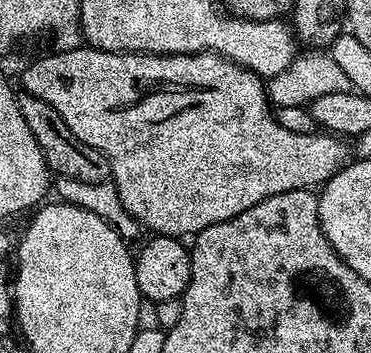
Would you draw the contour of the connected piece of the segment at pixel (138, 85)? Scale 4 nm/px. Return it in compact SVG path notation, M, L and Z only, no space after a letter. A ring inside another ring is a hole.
M80 46L51 50L48 56L35 60L23 72L22 91L29 96L41 98L41 102L49 102L57 114L85 142L85 146L93 146L93 150L101 150L111 167L110 179L115 185L117 194L129 210L129 214L142 226L148 228L148 233L176 238L193 238L201 230L209 226L217 226L217 222L225 222L229 218L237 218L241 210L249 210L249 206L257 206L257 202L265 202L265 198L273 198L273 194L285 194L294 188L318 189L327 183L332 176L349 163L349 144L346 139L334 134L312 134L302 136L293 134L293 130L285 130L281 122L277 122L273 105L267 99L267 90L264 81L256 72L234 64L226 56L219 56L215 52L190 52L189 54L157 54L141 52L106 52L100 48Z

